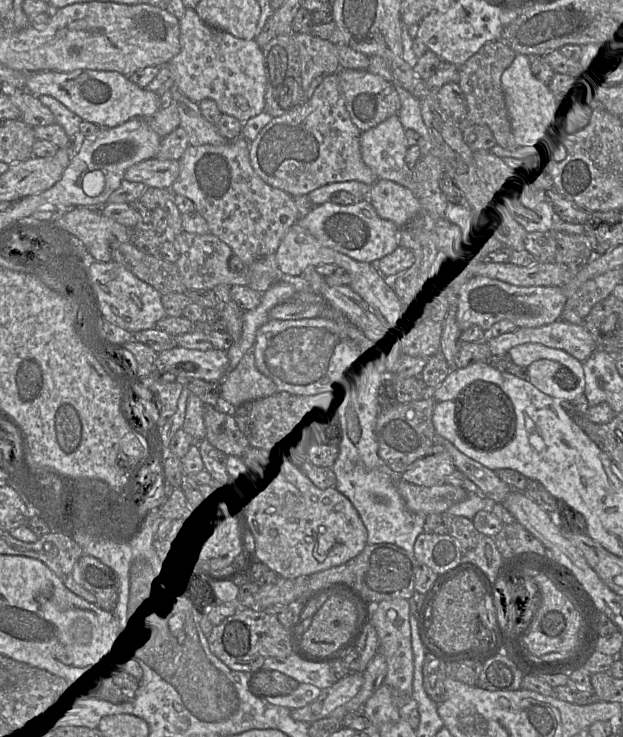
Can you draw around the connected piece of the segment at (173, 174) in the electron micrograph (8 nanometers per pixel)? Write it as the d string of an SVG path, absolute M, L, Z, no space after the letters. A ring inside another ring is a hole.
M154 157L128 168L124 174L124 179L143 183L147 187L171 189L179 171L179 161L160 160Z

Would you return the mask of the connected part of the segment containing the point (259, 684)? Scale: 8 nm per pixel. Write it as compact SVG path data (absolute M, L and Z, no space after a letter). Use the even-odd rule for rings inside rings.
M259 669L250 675L249 690L255 696L265 699L269 696L290 695L299 684L297 680L282 672Z

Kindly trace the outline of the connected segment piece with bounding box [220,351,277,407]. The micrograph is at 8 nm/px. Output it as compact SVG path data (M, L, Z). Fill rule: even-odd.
M252 351L245 353L235 369L228 371L220 382L220 396L235 407L276 392L273 381L256 368Z

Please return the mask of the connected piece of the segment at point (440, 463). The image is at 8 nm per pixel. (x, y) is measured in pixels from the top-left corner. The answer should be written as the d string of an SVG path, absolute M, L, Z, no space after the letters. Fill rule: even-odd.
M436 443L430 448L429 455L411 463L400 478L410 484L432 487L443 485L446 477L455 470L449 453L443 445Z

